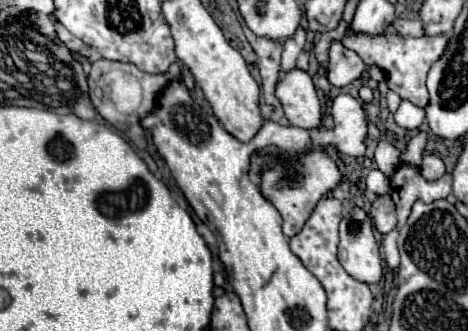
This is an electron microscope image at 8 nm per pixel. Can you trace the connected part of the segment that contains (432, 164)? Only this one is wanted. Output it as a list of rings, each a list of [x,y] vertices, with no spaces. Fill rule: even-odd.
[[[427,154],[423,158],[421,170],[425,170],[425,174],[429,174],[429,178],[439,178],[441,174],[445,174],[445,164],[437,154]]]

